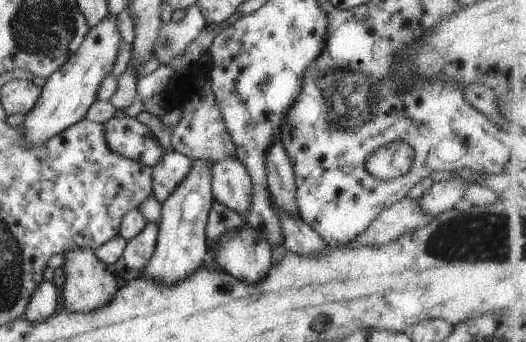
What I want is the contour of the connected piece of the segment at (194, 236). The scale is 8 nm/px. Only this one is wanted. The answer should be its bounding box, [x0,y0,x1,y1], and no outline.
[139,161,213,285]

